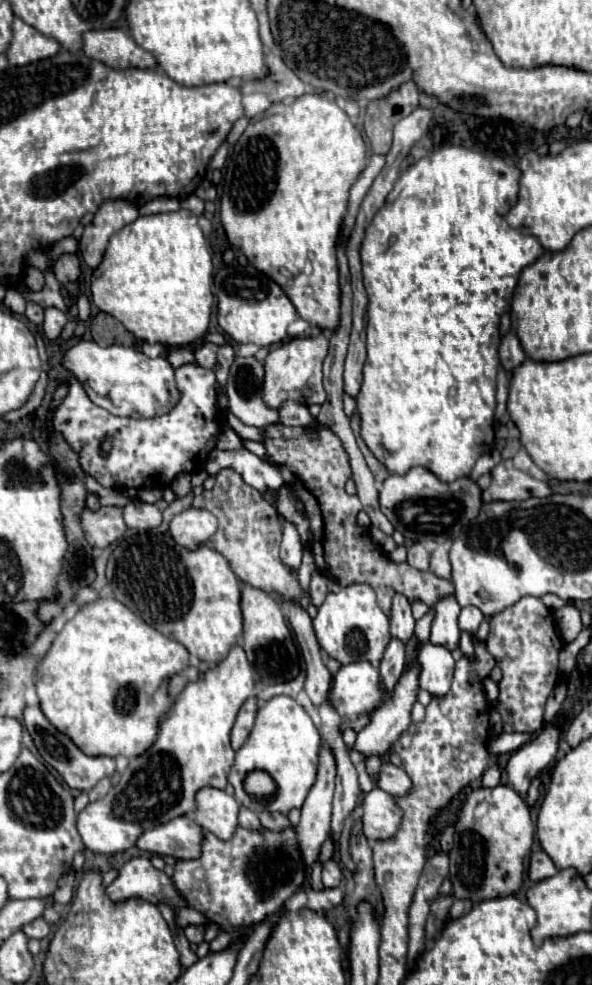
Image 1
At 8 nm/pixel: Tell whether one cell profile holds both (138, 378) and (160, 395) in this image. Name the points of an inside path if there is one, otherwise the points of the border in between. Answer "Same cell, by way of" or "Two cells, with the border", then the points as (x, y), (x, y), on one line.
Same cell, by way of (149, 381)

